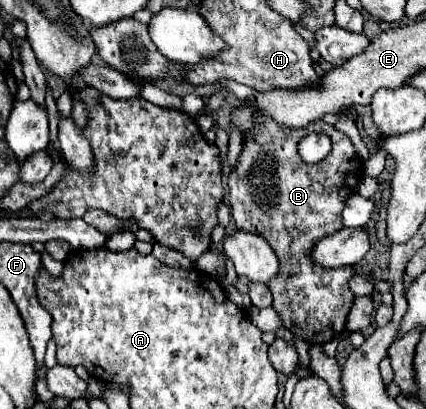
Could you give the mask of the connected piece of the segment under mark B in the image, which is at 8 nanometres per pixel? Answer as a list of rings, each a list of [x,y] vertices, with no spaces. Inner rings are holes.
[[[258,117],[258,131],[244,141],[236,171],[232,171],[230,209],[232,217],[248,219],[252,229],[262,235],[274,249],[280,269],[266,285],[274,297],[274,311],[282,323],[310,345],[322,345],[338,337],[346,329],[346,315],[352,307],[354,293],[348,289],[348,279],[354,267],[322,269],[312,265],[308,253],[324,235],[342,229],[342,201],[356,193],[362,177],[362,163],[354,153],[350,139],[324,121],[312,121],[304,129],[282,129],[270,117]],[[310,133],[324,133],[332,139],[332,151],[320,163],[304,163],[298,155],[298,143]]]

